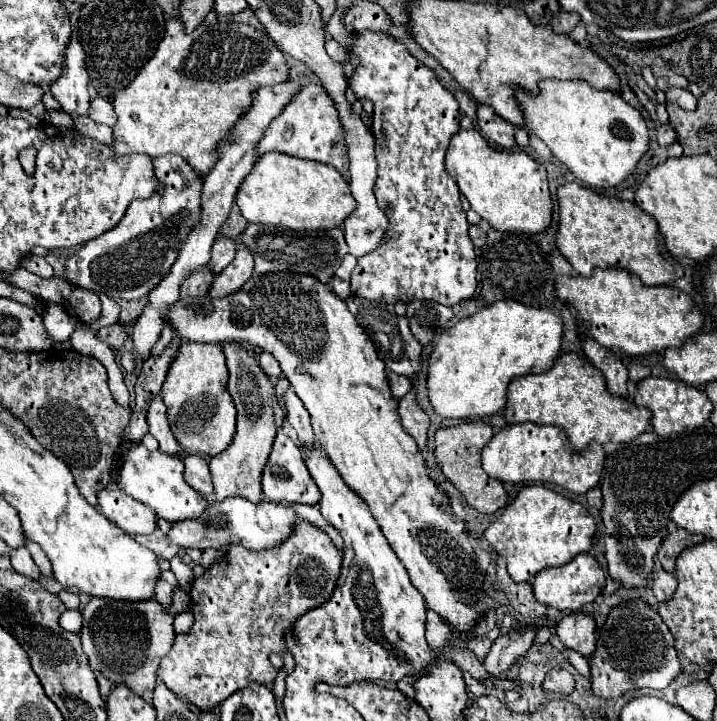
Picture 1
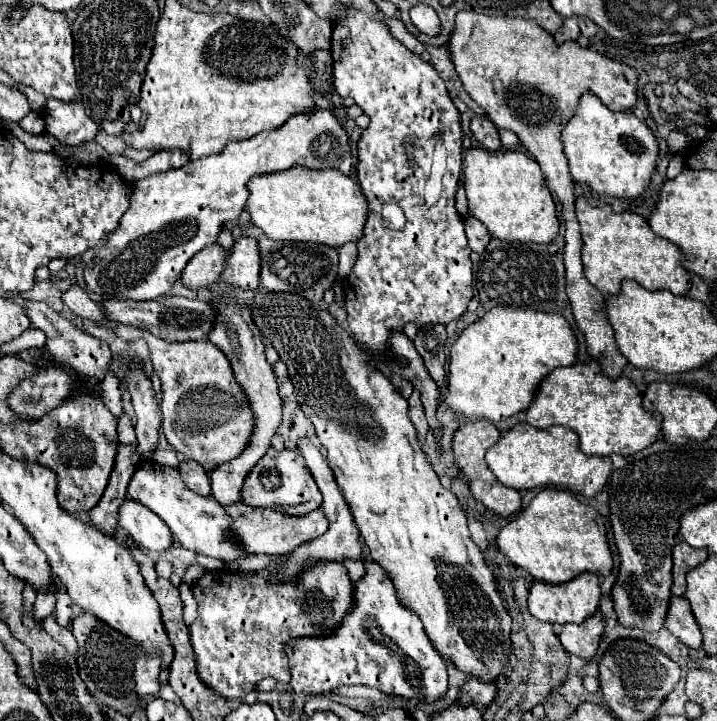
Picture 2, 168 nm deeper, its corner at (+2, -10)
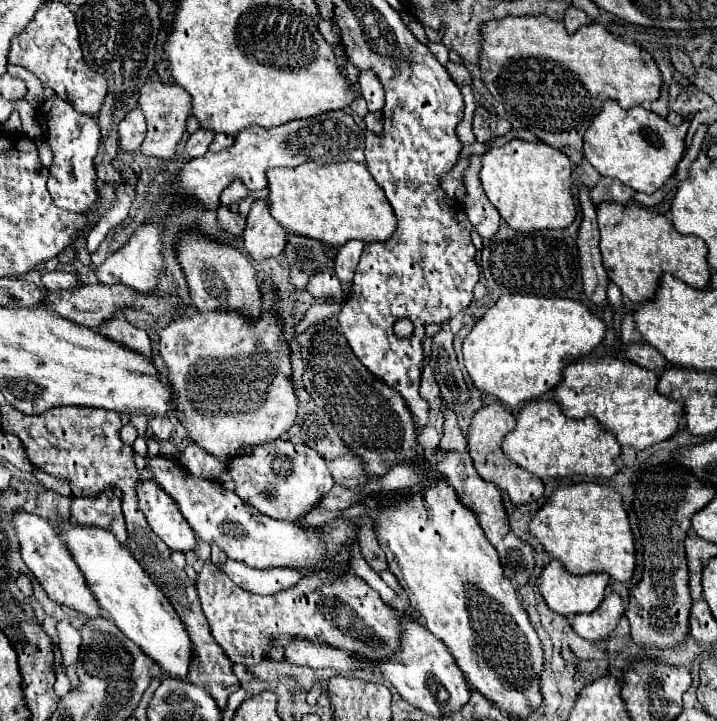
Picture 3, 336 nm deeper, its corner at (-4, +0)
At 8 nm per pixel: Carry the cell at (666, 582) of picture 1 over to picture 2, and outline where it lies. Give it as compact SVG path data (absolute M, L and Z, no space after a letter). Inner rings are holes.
M671 596L665 626L689 648L701 648L701 632L693 620L689 602L683 596Z

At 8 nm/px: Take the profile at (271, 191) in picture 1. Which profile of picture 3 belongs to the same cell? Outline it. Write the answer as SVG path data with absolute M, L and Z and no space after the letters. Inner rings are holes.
M352 160L339 164L307 162L297 168L269 170L269 200L271 214L287 232L307 236L335 248L353 238L363 242L387 240L397 228L397 218L385 192L365 164Z

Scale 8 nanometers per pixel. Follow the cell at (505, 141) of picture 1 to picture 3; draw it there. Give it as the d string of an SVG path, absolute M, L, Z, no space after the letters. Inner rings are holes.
M483 106L475 108L475 118L473 118L473 132L477 136L477 142L489 144L495 138L507 134L511 130L511 124L505 118L499 118L497 114L487 112Z

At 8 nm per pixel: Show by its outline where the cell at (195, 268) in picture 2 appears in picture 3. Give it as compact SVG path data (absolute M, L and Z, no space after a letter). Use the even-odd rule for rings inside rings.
M219 208L219 224L223 226L223 230L231 236L241 236L243 228L245 228L245 216L239 212L231 212L229 208Z

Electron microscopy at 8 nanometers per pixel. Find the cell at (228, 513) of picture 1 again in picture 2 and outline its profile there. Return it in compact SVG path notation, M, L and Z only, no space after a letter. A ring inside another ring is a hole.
M233 504L226 506L225 510L233 520L233 524L229 526L229 534L235 536L237 542L243 546L243 550L249 552L251 556L265 554L265 556L289 558L289 554L293 554L295 548L299 548L309 540L315 540L327 530L327 520L321 510L313 510L303 516L289 516L269 508L251 508L247 504Z

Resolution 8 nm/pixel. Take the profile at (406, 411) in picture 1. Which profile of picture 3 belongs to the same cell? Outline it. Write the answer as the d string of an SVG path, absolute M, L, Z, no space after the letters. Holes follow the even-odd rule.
M429 366L423 368L423 378L421 378L421 394L423 398L427 398L431 412L439 414L439 406L441 406L441 396L439 396L439 386L435 382L433 370Z

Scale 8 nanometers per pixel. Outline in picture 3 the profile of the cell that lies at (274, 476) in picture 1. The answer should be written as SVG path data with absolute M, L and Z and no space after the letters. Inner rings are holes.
M281 438L233 456L227 462L227 470L235 482L235 494L261 514L275 520L301 520L335 484L323 456L305 444L293 444L291 440Z

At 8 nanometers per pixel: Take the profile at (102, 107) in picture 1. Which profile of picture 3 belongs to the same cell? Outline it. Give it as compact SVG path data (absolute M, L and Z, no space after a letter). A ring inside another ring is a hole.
M139 108L131 110L119 124L119 150L133 154L145 140L145 122Z

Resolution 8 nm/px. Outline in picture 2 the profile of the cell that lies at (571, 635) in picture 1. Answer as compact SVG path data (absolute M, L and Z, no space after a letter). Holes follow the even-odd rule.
M593 614L583 624L563 626L559 640L569 654L579 656L583 660L591 660L597 654L601 634L603 634L603 618L599 614Z

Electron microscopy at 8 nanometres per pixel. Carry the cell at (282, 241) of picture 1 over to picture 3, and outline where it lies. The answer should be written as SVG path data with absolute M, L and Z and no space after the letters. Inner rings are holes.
M289 234L289 242L283 254L291 268L291 284L297 290L305 290L309 278L319 270L333 268L333 260L327 258L325 250L327 246L317 240Z

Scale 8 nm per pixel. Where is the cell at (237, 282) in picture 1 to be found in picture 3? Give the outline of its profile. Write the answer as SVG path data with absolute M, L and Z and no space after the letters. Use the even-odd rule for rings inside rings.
M267 198L253 202L247 214L243 244L249 256L257 262L283 254L287 244L287 230L271 216Z

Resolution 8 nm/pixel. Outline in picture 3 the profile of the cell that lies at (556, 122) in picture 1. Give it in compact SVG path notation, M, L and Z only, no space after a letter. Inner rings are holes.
M605 102L585 134L583 156L601 176L617 178L637 192L653 194L675 174L677 164L685 154L685 136L694 116L692 114L679 126L671 126L665 118L643 106L623 110L617 102Z

